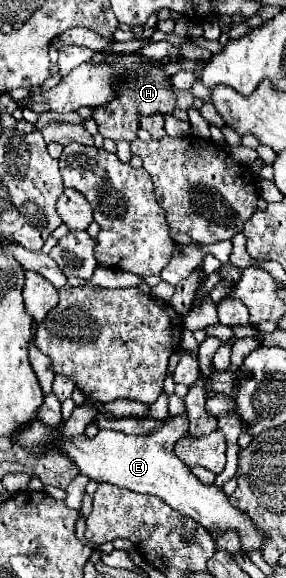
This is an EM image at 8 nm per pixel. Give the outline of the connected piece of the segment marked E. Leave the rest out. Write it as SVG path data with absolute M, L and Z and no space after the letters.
M183 412L183 414L163 422L163 426L159 430L155 430L153 434L129 436L123 432L113 432L113 430L99 430L99 434L95 438L61 436L59 446L69 458L75 460L75 464L79 466L79 472L87 474L91 480L109 482L109 484L129 488L129 490L141 492L141 494L159 496L173 510L179 510L181 514L191 516L209 532L217 530L223 534L233 526L239 530L241 550L259 550L265 536L251 524L249 516L235 510L221 488L217 488L213 484L211 486L201 484L191 474L191 470L175 456L173 446L181 436L187 434L187 426L189 426L189 418L187 418L187 412Z

